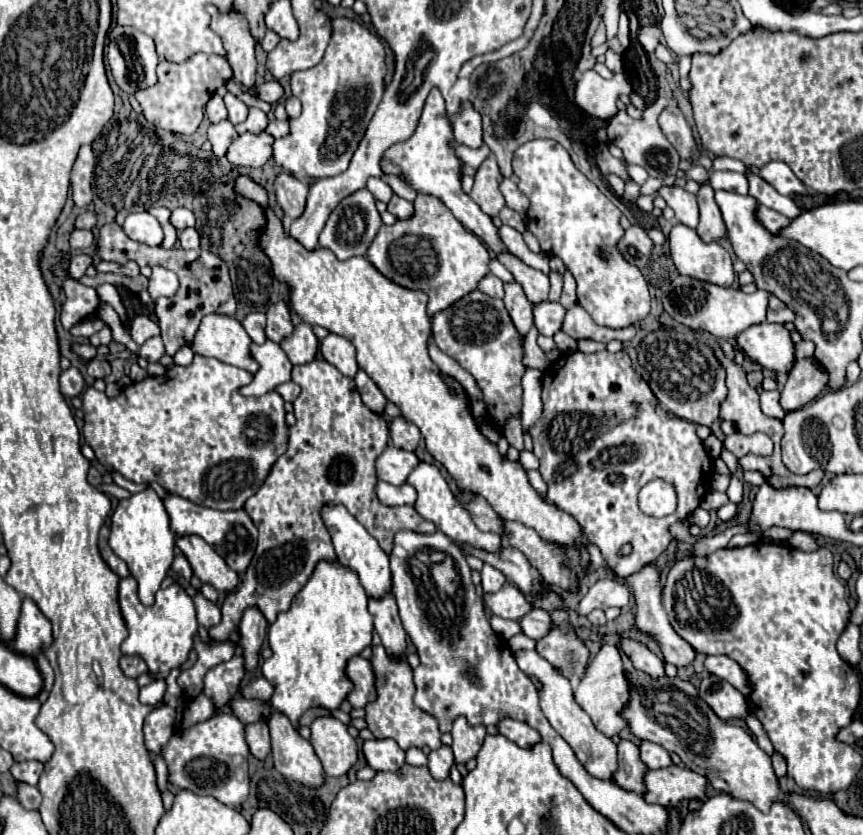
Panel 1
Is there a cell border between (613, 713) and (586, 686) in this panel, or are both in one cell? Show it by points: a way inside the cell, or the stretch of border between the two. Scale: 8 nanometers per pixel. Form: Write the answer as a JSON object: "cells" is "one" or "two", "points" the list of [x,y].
{"cells":"one","points":[[594,705]]}

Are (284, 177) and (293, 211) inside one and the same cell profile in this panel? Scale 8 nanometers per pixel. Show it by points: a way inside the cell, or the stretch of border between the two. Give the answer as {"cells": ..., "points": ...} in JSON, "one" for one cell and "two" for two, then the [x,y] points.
{"cells":"one","points":[[299,193]]}

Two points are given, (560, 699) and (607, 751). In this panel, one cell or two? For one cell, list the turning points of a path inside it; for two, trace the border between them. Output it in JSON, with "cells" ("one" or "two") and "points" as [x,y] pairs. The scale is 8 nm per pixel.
{"cells":"one","points":[[557,703]]}

